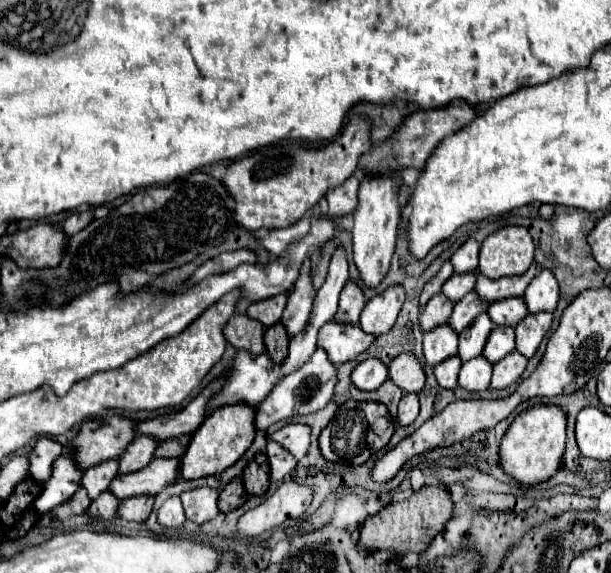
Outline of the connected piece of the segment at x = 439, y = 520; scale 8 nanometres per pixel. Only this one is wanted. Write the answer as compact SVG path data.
M428 484L422 490L414 492L408 500L392 502L384 510L374 516L368 516L360 530L360 546L370 548L372 552L392 552L396 556L404 556L408 552L424 552L430 540L440 534L446 522L452 516L452 500L450 492L440 484Z

